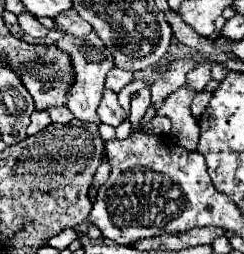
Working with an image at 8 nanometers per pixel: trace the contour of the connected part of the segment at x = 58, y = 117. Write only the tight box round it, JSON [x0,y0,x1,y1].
[48,107,74,125]

